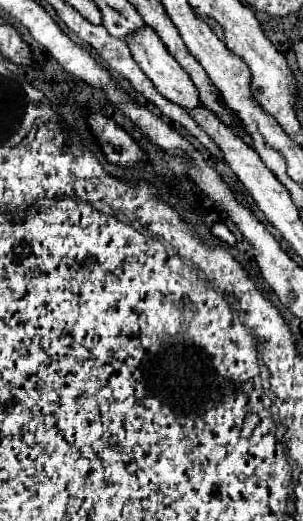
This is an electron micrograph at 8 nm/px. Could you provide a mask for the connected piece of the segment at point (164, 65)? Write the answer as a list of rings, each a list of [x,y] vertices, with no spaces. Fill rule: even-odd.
[[[149,26],[143,28],[143,32],[135,34],[135,40],[127,42],[135,62],[139,62],[139,68],[147,74],[147,78],[155,84],[157,92],[163,94],[167,100],[179,104],[185,110],[193,110],[199,106],[199,94],[195,92],[195,86],[191,82],[191,78],[187,76],[187,72],[183,72],[183,68],[177,64],[177,60],[167,52],[167,48],[163,48],[163,42],[155,36],[155,30],[151,30]]]

